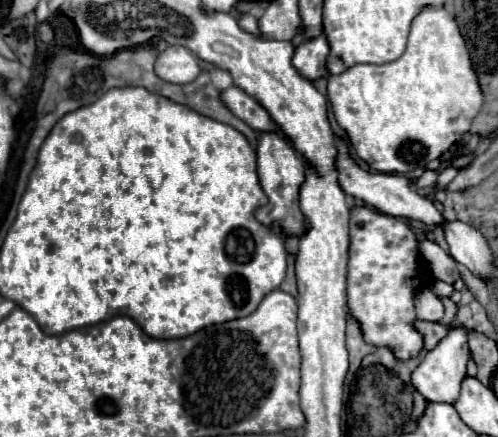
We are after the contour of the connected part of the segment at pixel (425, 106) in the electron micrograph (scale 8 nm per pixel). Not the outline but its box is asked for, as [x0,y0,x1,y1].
[328,7,482,173]

